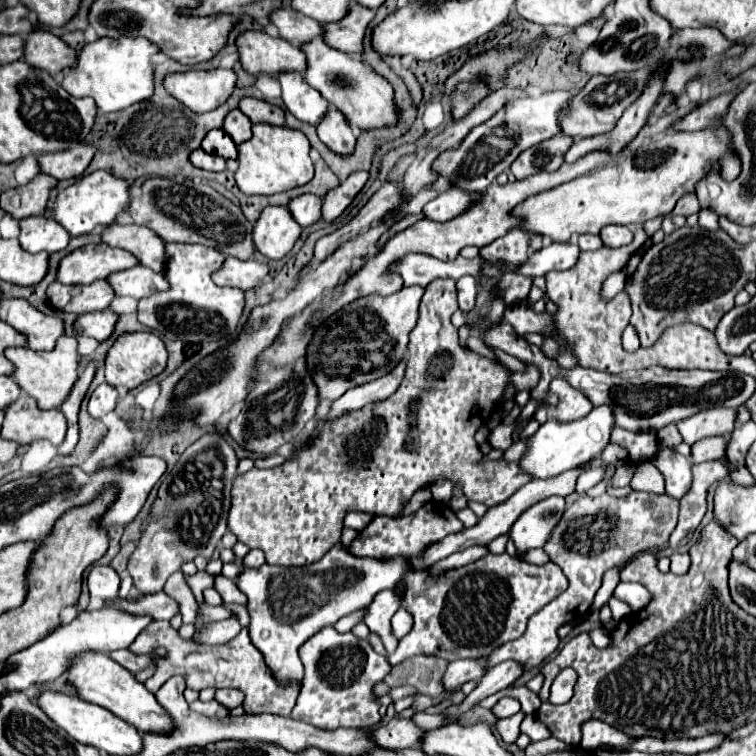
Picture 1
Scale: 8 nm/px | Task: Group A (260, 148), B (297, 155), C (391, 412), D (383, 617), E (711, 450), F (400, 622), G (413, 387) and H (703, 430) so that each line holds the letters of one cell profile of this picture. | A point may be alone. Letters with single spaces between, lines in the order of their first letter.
A B
C G
D
E
F
H

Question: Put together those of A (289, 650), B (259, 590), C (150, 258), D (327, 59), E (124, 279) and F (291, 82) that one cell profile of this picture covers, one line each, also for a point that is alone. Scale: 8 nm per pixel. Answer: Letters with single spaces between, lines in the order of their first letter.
A B
C
D
E
F

